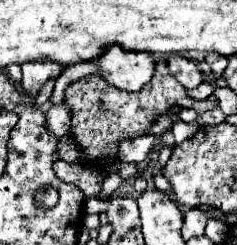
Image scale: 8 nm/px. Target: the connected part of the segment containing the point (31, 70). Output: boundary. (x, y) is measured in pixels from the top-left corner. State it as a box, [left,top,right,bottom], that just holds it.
[21,60,63,94]

